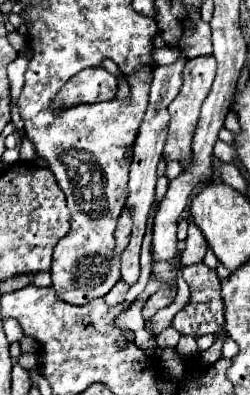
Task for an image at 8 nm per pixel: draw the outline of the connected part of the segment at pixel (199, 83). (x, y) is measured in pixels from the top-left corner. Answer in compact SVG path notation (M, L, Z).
M198 56L198 58L190 58L184 64L184 72L182 72L182 88L180 94L176 96L176 100L172 100L172 104L168 106L170 112L170 124L168 124L168 138L164 144L164 154L162 158L166 162L170 160L184 160L190 162L192 160L192 134L196 130L196 120L200 116L200 106L206 100L212 80L216 76L216 60L214 56Z

